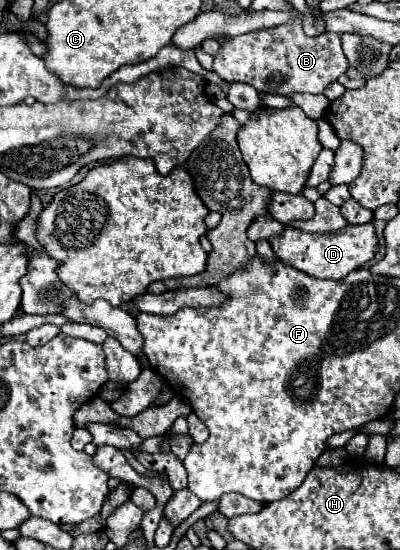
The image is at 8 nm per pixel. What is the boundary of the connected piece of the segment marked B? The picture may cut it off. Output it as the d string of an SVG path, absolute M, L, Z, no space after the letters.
M291 20L275 28L247 32L221 42L213 68L225 82L245 82L259 92L283 96L293 92L321 94L327 84L335 82L347 70L347 58L343 56L339 34L323 32L319 38L309 38L299 20Z

